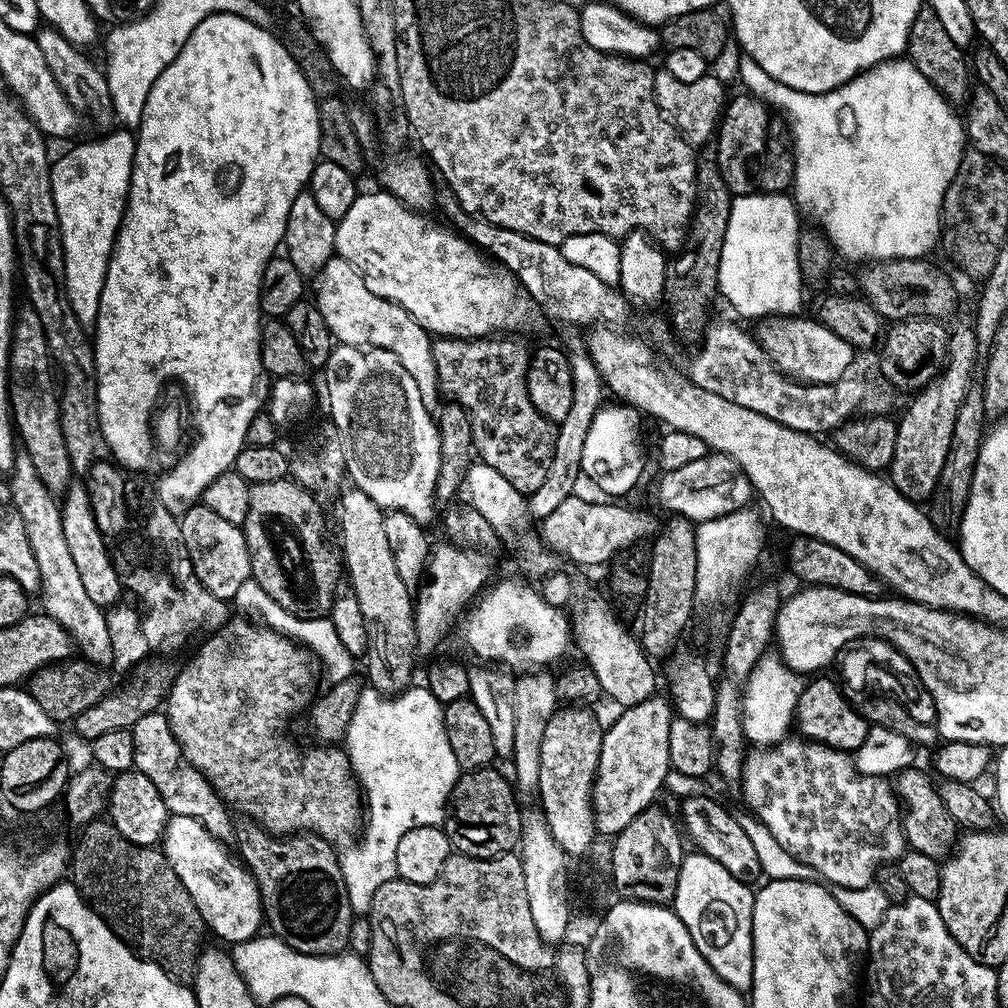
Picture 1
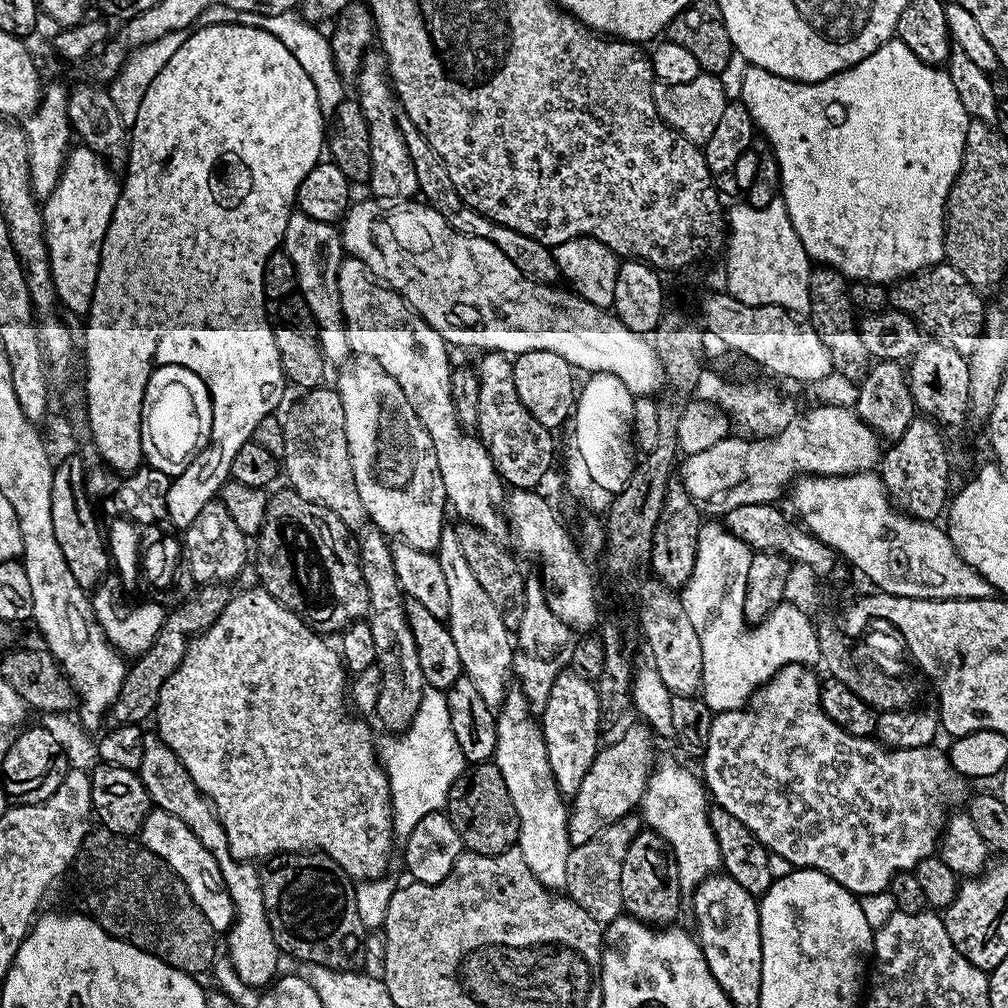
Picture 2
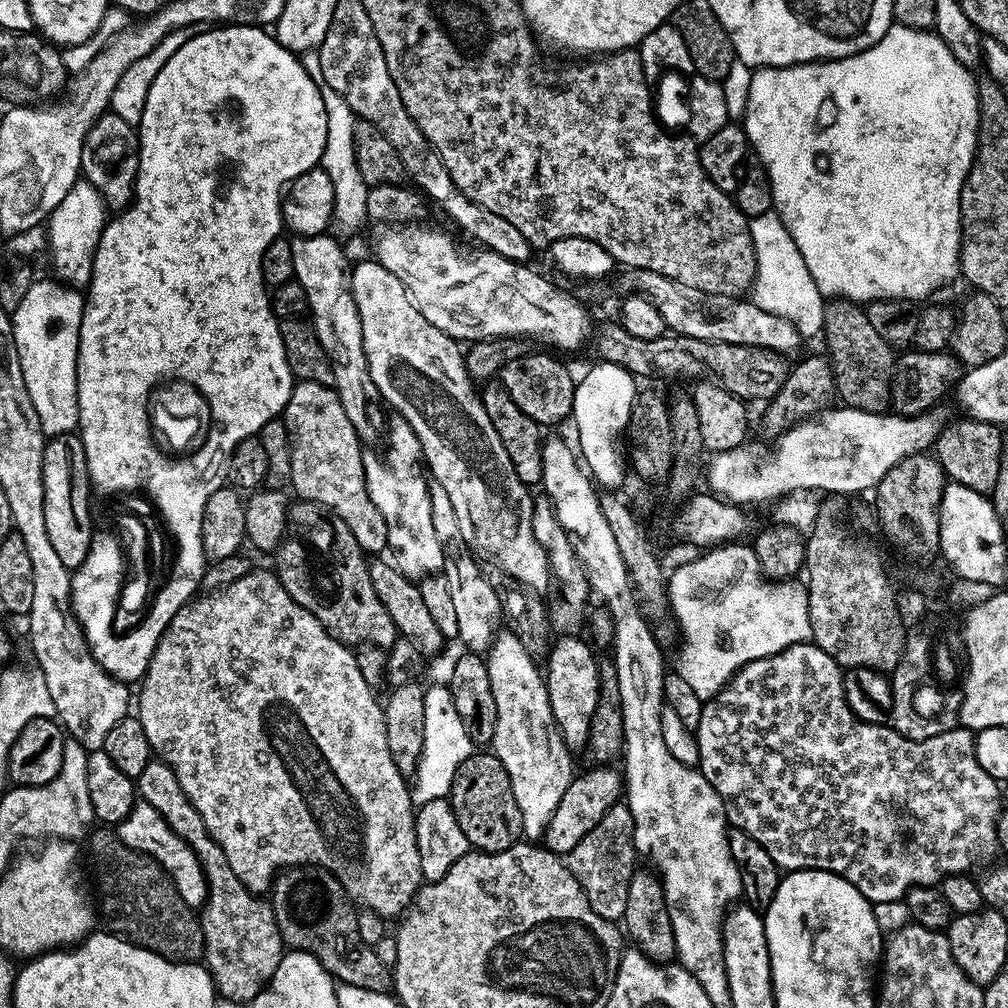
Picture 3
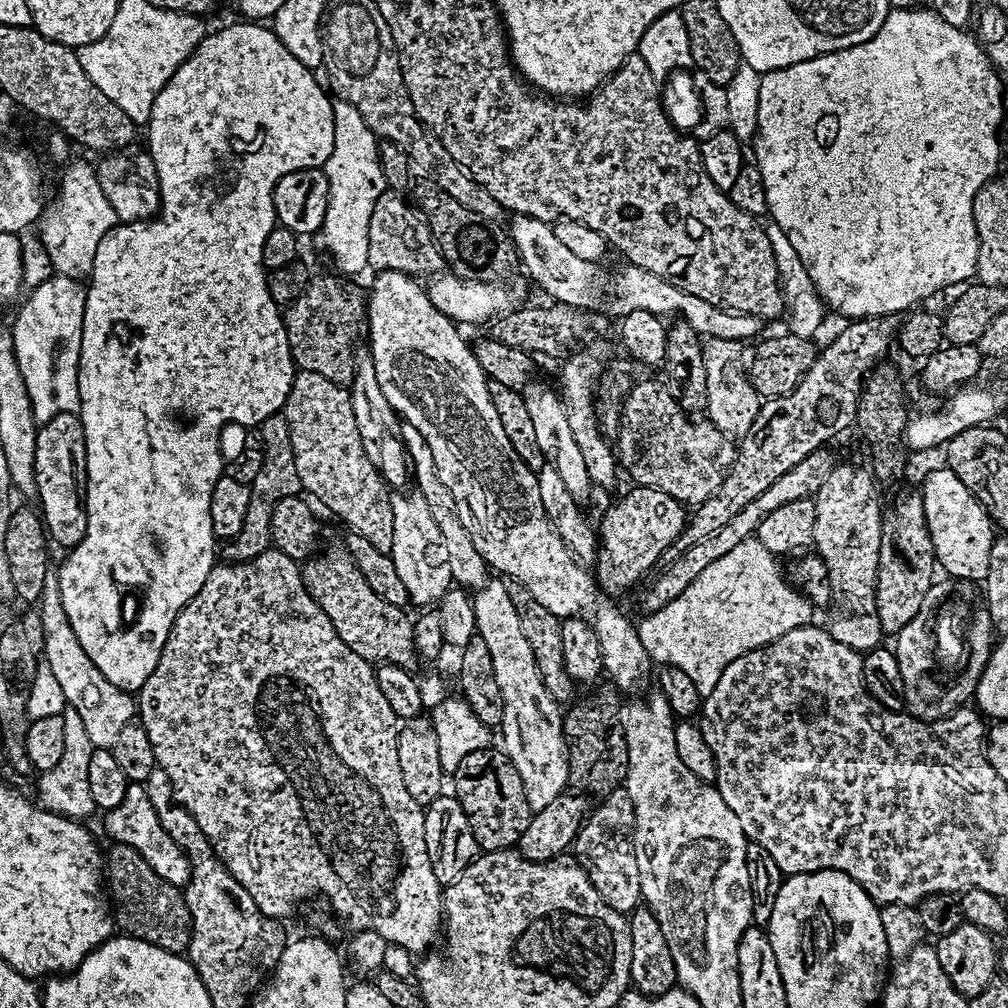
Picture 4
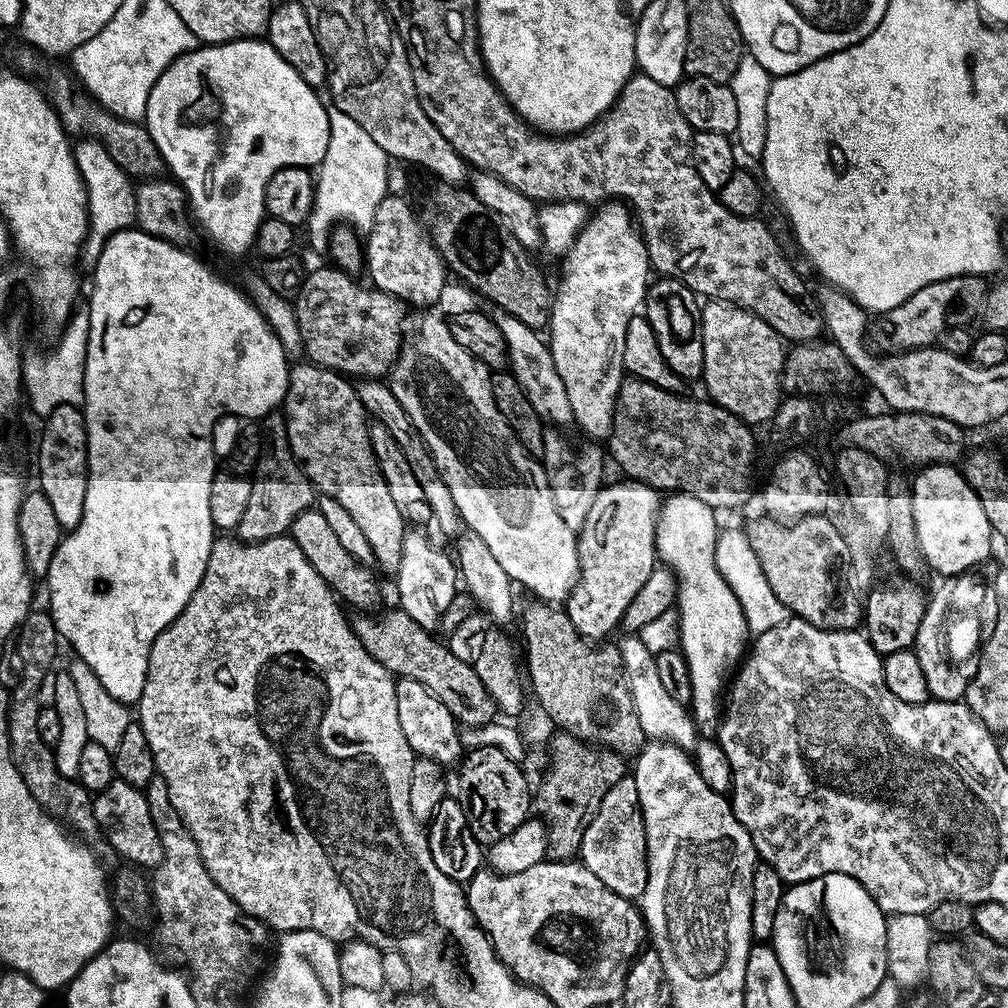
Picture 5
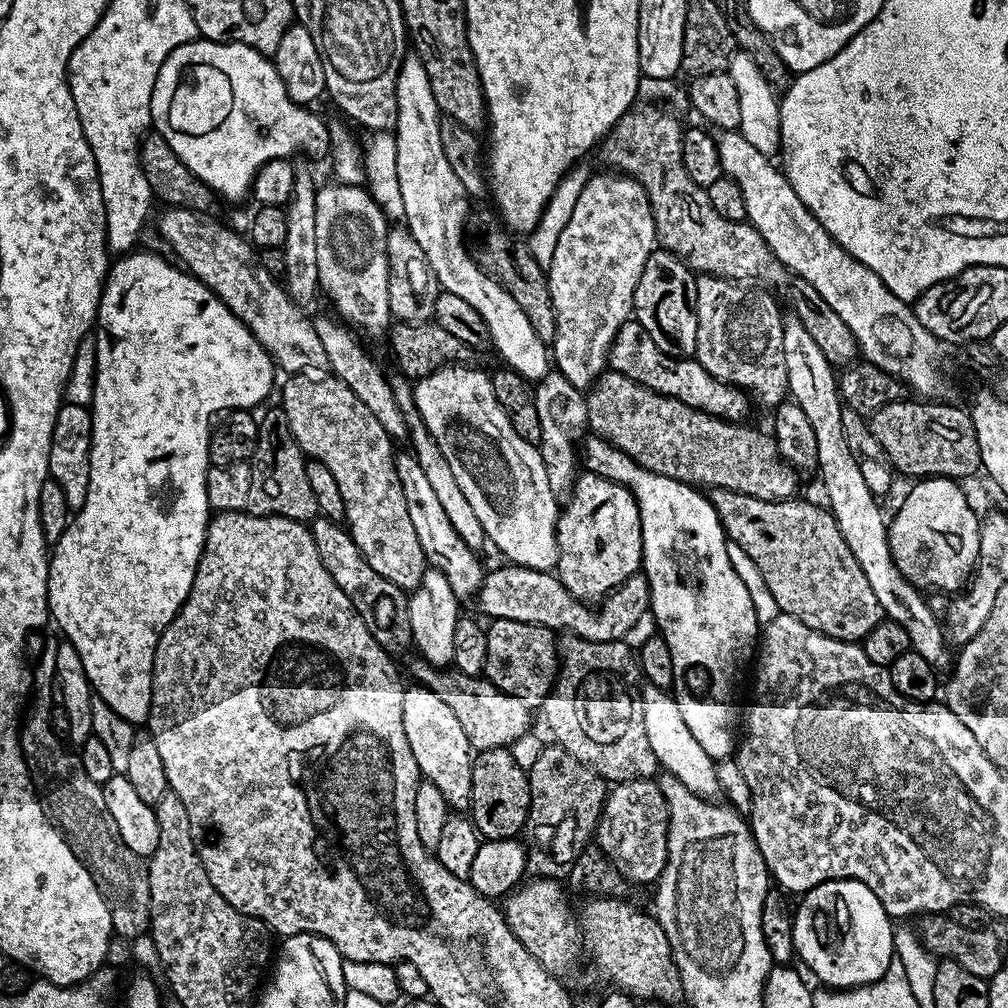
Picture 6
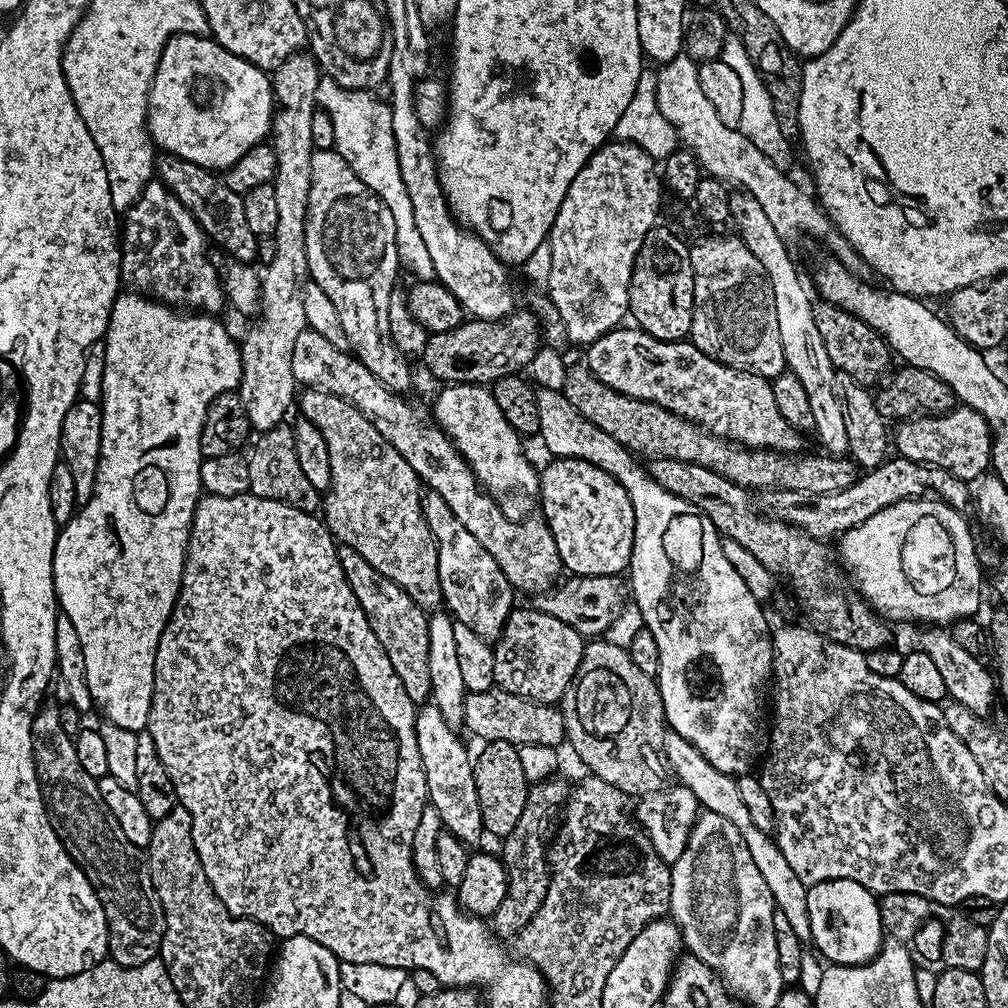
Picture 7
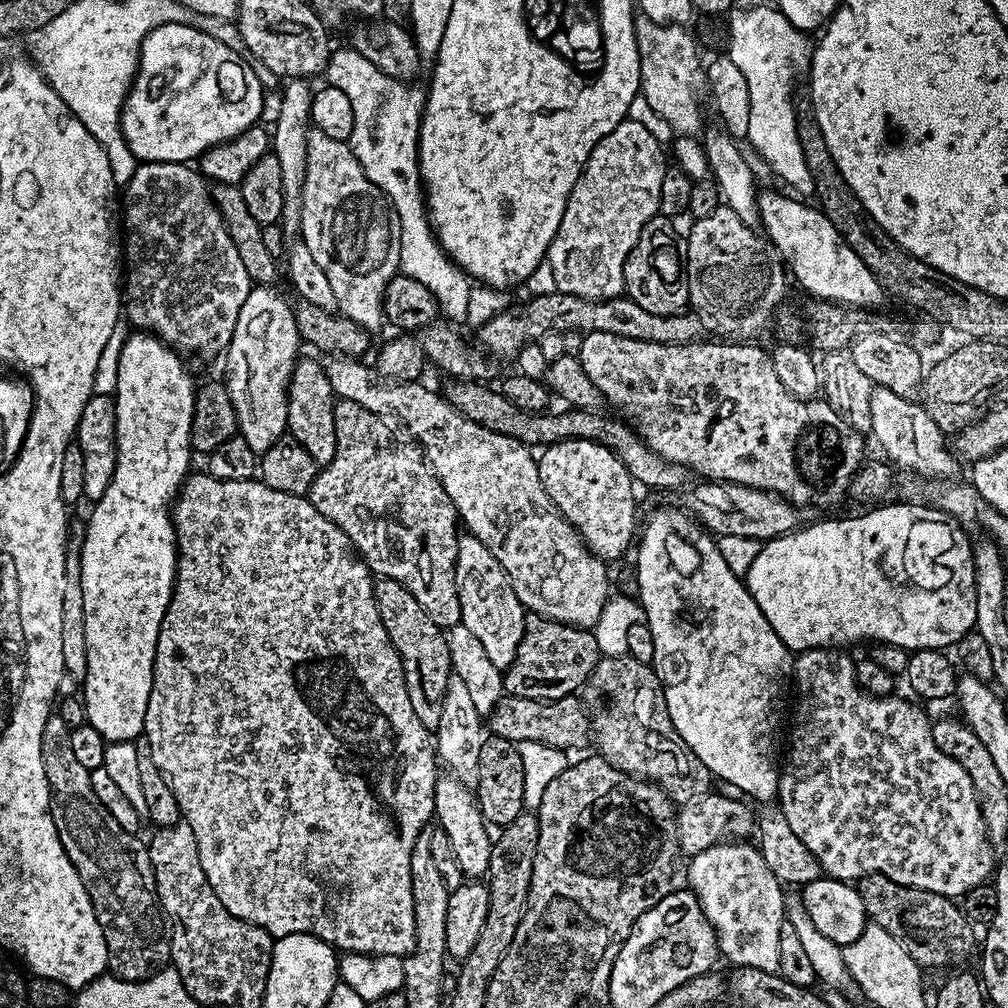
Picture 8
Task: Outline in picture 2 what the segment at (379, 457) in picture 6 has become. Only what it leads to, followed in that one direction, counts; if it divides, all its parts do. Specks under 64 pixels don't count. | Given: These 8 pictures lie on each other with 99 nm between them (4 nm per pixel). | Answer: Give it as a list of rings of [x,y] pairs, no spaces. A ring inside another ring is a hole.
[[[321,386],[303,393],[304,396],[297,404],[288,408],[288,413],[283,413],[284,425],[284,454],[282,457],[282,472],[290,483],[291,491],[302,494],[315,504],[326,506],[342,518],[342,522],[349,530],[360,530],[365,527],[368,515],[362,506],[362,498],[358,498],[358,486],[354,482],[354,470],[350,462],[350,446],[346,442],[346,418],[342,410],[342,398],[335,387]]]

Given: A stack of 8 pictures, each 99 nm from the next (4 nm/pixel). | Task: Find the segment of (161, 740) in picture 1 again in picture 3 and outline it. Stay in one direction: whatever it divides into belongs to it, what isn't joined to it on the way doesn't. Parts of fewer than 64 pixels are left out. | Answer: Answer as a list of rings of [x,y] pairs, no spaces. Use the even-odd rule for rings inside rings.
[[[153,758],[146,766],[146,770],[142,770],[142,774],[135,777],[134,783],[139,799],[150,802],[150,806],[154,806],[154,810],[158,810],[158,814],[162,814],[162,818],[166,818],[168,825],[192,847],[198,862],[203,866],[208,879],[208,903],[202,909],[206,967],[212,973],[212,983],[216,985],[217,993],[223,999],[225,996],[226,999],[233,1000],[236,1004],[247,1005],[263,990],[265,984],[274,974],[274,970],[278,970],[278,962],[286,951],[286,945],[280,936],[276,919],[272,913],[271,903],[264,901],[263,904],[260,901],[263,899],[257,893],[251,892],[238,878],[238,874],[234,874],[230,862],[226,862],[226,854],[222,850],[222,846],[218,846],[215,838],[208,833],[206,822],[202,822],[202,814],[198,814],[198,810],[194,810],[194,806],[190,802],[190,798],[186,798],[186,794],[170,765],[165,764],[159,758]]]

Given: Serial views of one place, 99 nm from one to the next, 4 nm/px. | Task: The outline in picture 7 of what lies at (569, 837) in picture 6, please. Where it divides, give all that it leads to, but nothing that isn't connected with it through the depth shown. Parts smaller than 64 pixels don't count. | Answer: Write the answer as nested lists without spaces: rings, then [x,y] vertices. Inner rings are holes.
[[[556,779],[542,780],[529,787],[526,806],[522,806],[518,826],[514,826],[514,830],[510,830],[510,834],[502,840],[504,844],[502,859],[508,885],[506,898],[502,898],[502,906],[498,906],[496,913],[490,917],[490,927],[504,942],[511,941],[520,935],[520,931],[532,921],[534,914],[538,914],[546,898],[550,875],[548,866],[550,841],[554,835],[554,825],[561,815],[564,801],[567,800],[570,791],[570,784]]]

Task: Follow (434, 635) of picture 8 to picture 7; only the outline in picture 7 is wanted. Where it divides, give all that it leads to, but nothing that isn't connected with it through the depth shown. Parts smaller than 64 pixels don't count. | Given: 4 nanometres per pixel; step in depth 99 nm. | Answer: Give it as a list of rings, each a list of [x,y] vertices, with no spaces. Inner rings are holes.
[[[341,547],[339,553],[350,590],[354,590],[370,622],[370,630],[374,630],[374,638],[382,642],[382,650],[386,650],[386,658],[390,658],[390,666],[394,666],[394,674],[398,674],[398,682],[402,682],[402,690],[410,694],[413,704],[423,705],[432,695],[430,630],[425,609],[419,608],[414,598],[410,598],[410,594],[402,590],[402,586],[386,578],[386,574],[374,570],[374,566],[370,566],[370,562],[366,562],[366,558],[358,554],[358,550]]]

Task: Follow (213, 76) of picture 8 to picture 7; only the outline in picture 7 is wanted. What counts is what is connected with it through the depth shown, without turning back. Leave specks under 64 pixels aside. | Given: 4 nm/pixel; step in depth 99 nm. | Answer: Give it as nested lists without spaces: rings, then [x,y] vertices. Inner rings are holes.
[[[172,36],[166,42],[166,46],[160,55],[160,61],[156,67],[156,73],[152,79],[152,89],[148,92],[148,130],[152,134],[153,141],[163,151],[168,154],[180,156],[183,160],[194,162],[203,168],[213,170],[227,170],[231,168],[234,162],[238,162],[238,158],[242,158],[242,154],[246,154],[246,150],[250,150],[255,144],[261,143],[271,133],[272,118],[274,115],[274,97],[272,94],[272,81],[269,73],[262,68],[256,68],[249,60],[244,60],[241,56],[230,54],[211,38],[201,38],[198,36]]]

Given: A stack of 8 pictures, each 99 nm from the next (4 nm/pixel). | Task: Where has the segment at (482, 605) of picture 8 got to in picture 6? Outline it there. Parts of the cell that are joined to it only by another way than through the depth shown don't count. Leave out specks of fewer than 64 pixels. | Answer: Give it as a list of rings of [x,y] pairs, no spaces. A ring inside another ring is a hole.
[[[405,450],[402,453],[399,451],[395,457],[396,473],[403,488],[403,496],[406,498],[410,522],[417,531],[425,561],[447,578],[457,600],[464,602],[468,597],[470,599],[475,597],[486,575],[485,568],[482,568],[477,558],[479,555],[475,549],[466,546],[466,542],[462,541],[458,532],[454,530],[454,526],[451,526],[446,510],[439,504],[439,499],[435,496],[435,491],[431,489],[426,474],[418,466],[415,455]]]

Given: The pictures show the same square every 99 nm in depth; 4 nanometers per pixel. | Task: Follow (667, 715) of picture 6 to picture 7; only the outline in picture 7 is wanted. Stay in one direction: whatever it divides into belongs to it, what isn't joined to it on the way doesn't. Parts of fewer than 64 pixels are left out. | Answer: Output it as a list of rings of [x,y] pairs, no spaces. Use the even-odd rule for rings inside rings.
[[[665,735],[664,755],[675,779],[690,789],[699,807],[726,818],[726,822],[731,822],[737,828],[738,834],[742,834],[746,842],[746,850],[750,850],[750,858],[754,858],[754,866],[762,870],[762,878],[766,878],[766,886],[770,886],[770,894],[772,901],[776,903],[776,910],[786,914],[790,927],[794,929],[794,934],[798,934],[801,942],[811,941],[808,888],[800,881],[798,874],[790,870],[790,862],[786,862],[775,839],[769,833],[758,830],[758,826],[754,826],[754,821],[750,819],[750,810],[746,810],[746,802],[742,802],[742,794],[738,790],[736,780],[727,776],[722,770],[710,766],[708,759],[681,736]]]

